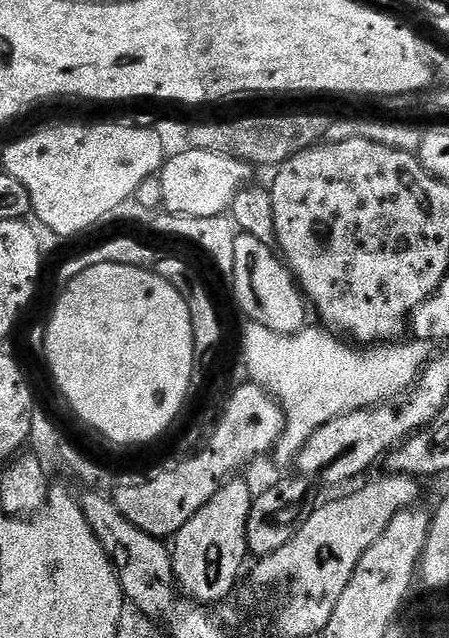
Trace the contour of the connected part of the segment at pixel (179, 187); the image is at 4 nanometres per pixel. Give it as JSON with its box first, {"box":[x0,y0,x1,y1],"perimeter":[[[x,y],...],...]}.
{"box":[158,149,253,216],"perimeter":[[[181,149],[181,154],[176,154],[167,159],[160,167],[158,175],[162,184],[162,206],[169,214],[182,216],[218,216],[228,214],[232,208],[234,196],[253,181],[253,167],[247,162],[238,160],[234,156],[222,156],[222,152],[202,152],[201,150]]]}

